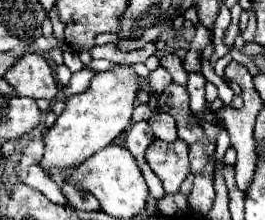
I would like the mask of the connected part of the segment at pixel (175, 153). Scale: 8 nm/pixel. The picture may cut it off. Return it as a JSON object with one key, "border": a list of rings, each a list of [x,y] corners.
{"border":[[[154,139],[148,149],[146,149],[146,161],[150,169],[160,177],[164,191],[174,195],[178,193],[182,181],[190,173],[190,163],[188,163],[188,143],[186,141],[160,141]]]}

